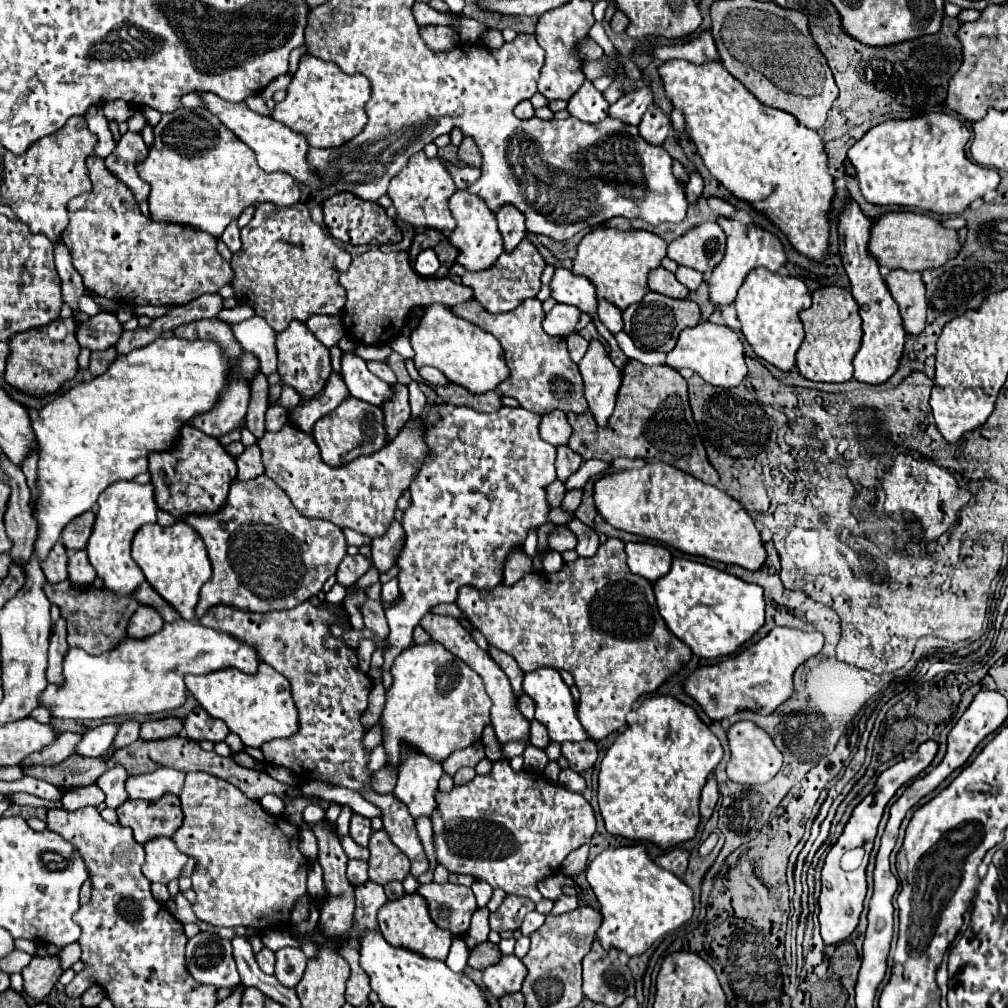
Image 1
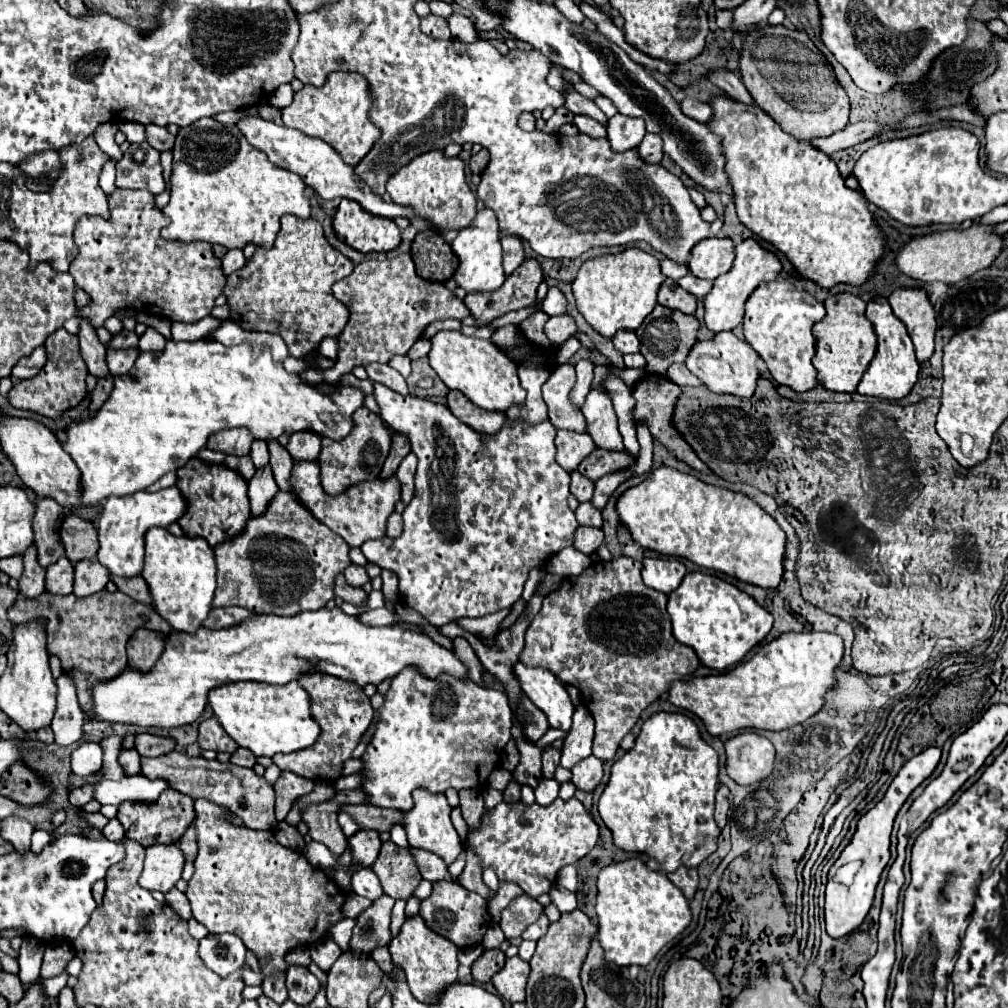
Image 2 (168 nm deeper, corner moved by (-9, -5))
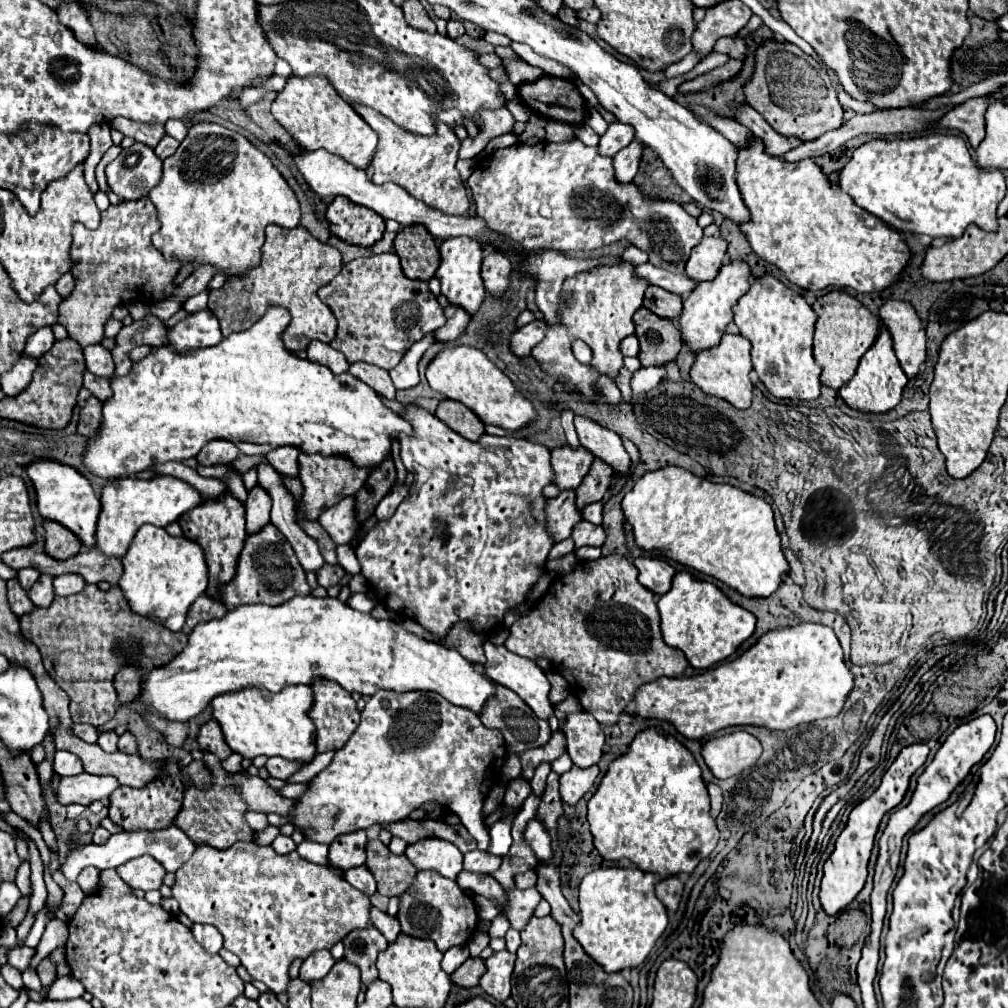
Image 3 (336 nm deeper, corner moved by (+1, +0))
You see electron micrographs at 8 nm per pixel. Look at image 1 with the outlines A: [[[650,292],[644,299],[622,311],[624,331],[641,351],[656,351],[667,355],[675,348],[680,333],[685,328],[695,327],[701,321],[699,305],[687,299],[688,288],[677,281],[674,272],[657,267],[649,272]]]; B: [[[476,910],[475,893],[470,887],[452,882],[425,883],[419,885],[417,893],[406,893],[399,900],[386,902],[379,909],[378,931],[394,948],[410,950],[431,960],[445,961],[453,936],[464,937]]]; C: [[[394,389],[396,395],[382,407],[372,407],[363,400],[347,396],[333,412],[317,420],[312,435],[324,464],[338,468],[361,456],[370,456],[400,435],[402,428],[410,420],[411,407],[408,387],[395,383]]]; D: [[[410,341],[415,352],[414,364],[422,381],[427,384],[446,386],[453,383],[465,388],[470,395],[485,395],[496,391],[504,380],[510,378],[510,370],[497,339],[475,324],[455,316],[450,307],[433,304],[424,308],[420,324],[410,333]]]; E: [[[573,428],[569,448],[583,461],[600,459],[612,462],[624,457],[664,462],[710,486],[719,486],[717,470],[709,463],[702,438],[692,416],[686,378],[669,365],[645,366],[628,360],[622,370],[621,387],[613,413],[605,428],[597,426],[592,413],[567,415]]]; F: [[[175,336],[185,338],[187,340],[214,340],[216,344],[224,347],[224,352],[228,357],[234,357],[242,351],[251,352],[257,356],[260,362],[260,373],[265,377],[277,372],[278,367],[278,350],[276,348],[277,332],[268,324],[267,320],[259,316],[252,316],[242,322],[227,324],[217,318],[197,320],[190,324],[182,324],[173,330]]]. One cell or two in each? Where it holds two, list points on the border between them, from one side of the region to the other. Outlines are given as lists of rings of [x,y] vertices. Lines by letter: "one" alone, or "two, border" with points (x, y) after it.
A: two, border (650, 291), (673, 298), (686, 299)
B: two, border (417, 893), (423, 898), (430, 919), (438, 927), (449, 931), (453, 935)
C: two, border (382, 407), (383, 425), (386, 442)
D: two, border (417, 368), (425, 365), (435, 367), (450, 382)
E: one
F: two, border (230, 325), (229, 329), (232, 332), (233, 338), (243, 350)

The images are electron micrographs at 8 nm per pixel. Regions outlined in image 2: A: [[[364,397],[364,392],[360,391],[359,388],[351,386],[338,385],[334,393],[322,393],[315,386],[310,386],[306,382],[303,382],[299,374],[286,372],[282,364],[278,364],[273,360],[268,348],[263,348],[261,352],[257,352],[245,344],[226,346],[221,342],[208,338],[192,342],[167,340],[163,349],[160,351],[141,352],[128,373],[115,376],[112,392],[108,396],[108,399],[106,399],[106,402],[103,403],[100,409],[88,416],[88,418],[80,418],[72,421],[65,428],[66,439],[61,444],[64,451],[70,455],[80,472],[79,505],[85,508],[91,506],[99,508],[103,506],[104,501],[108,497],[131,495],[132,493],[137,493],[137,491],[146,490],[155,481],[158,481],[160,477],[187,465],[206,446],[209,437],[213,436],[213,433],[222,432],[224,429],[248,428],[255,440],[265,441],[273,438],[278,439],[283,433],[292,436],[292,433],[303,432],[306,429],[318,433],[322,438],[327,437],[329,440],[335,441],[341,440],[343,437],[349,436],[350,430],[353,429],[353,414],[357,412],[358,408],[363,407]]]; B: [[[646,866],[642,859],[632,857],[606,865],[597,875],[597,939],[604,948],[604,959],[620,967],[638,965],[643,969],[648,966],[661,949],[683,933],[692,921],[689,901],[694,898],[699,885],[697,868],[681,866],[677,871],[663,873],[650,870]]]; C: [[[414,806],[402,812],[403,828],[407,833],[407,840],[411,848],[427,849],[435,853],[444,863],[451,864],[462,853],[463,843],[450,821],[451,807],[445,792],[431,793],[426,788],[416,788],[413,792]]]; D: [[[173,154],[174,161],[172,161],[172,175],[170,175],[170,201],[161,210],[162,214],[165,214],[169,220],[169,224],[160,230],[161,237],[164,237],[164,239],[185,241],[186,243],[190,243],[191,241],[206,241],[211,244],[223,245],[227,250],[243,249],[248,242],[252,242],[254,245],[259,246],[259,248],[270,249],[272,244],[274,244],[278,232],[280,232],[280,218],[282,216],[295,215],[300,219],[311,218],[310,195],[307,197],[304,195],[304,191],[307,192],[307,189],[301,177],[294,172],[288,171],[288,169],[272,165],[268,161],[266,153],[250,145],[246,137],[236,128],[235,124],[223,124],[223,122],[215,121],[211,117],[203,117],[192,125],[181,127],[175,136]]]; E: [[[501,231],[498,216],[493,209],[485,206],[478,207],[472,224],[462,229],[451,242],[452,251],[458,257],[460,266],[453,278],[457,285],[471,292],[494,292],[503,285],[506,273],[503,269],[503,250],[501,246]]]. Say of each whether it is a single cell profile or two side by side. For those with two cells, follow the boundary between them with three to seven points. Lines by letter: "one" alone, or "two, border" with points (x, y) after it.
A: one
B: two, border (666, 873), (666, 876), (689, 900)
C: one
D: one
E: one

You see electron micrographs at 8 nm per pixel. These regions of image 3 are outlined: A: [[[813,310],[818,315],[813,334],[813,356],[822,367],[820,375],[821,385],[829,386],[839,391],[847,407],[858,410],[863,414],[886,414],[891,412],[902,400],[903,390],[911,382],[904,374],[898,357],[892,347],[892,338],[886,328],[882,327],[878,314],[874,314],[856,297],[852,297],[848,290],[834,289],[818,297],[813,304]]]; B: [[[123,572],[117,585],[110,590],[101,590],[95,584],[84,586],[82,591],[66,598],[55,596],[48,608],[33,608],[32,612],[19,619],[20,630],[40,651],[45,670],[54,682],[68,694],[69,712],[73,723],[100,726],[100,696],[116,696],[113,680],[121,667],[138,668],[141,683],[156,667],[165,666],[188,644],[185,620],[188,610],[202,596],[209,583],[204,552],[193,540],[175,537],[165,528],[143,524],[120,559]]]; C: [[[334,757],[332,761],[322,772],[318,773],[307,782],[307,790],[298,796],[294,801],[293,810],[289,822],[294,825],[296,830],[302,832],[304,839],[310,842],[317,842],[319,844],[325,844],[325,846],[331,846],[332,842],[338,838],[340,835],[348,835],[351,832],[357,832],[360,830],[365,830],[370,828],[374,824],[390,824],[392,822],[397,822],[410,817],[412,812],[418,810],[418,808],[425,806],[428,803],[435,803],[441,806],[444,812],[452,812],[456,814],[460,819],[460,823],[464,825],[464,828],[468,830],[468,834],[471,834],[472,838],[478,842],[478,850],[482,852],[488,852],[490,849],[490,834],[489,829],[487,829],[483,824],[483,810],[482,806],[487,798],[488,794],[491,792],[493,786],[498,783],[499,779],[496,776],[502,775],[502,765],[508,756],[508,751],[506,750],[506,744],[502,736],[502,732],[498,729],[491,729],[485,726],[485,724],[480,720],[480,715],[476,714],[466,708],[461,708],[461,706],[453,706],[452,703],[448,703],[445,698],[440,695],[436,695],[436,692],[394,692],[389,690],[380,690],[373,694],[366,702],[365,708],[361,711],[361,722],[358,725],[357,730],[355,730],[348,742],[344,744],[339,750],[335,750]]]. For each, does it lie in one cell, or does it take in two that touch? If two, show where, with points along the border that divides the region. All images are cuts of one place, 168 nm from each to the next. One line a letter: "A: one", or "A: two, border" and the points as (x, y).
A: two, border (881, 326), (874, 342), (859, 360), (853, 375), (839, 390)
B: two, border (117, 585), (133, 611), (154, 618), (163, 627), (172, 631), (184, 630)
C: one

